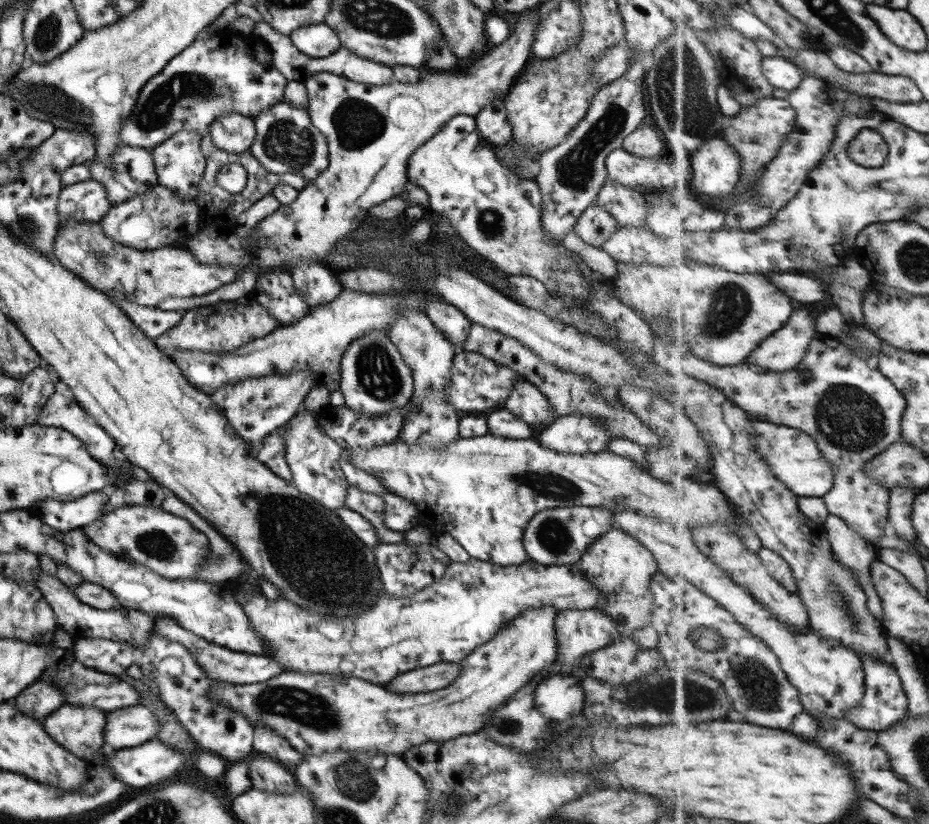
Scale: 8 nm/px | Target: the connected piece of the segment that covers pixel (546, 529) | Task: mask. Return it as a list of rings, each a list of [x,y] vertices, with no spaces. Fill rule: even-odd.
[[[571,506],[543,509],[531,517],[522,534],[526,556],[537,564],[563,566],[578,564],[580,555],[596,539],[616,526],[614,516],[603,507]]]

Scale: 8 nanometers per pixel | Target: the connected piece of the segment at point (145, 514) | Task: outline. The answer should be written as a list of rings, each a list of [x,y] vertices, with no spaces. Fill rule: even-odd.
[[[119,506],[82,529],[86,537],[100,549],[124,558],[133,565],[146,566],[153,573],[168,579],[194,576],[206,562],[210,549],[208,538],[193,529],[186,518],[175,516],[160,507]]]

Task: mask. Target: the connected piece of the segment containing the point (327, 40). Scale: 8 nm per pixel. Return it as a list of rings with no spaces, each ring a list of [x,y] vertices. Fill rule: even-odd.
[[[323,22],[299,27],[289,33],[288,37],[300,53],[311,58],[325,58],[340,47],[335,31]]]

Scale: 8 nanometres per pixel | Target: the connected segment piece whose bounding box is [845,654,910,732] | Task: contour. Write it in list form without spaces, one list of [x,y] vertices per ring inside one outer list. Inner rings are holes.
[[[859,654],[864,662],[866,670],[866,693],[859,706],[849,711],[845,718],[854,722],[860,729],[883,731],[891,728],[894,724],[907,720],[910,717],[910,702],[902,678],[897,668],[890,662],[883,662],[878,658],[872,658],[870,654]]]

